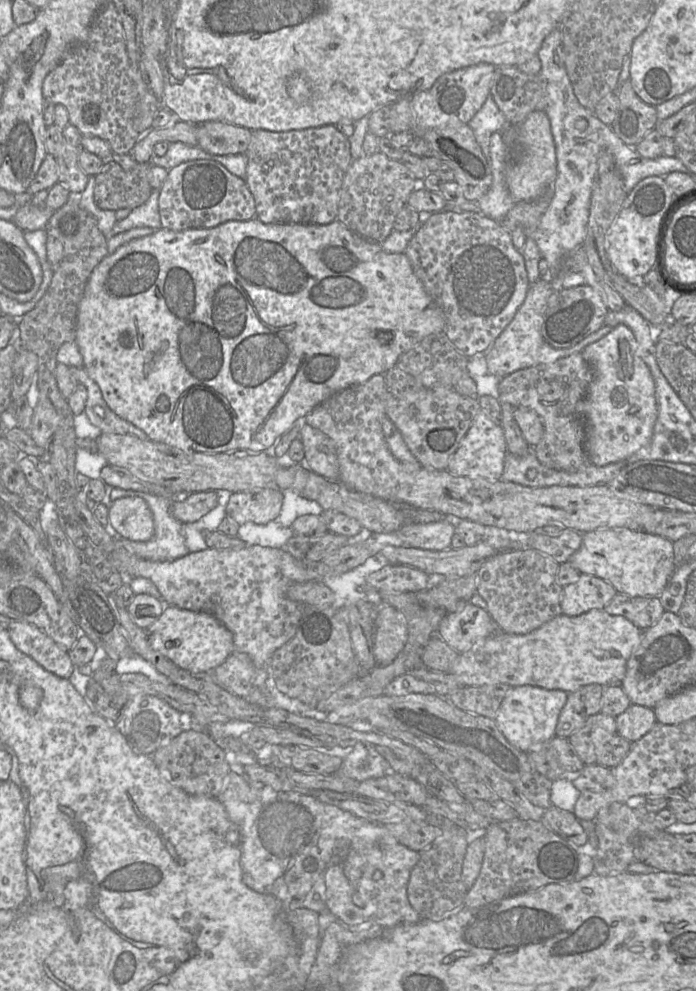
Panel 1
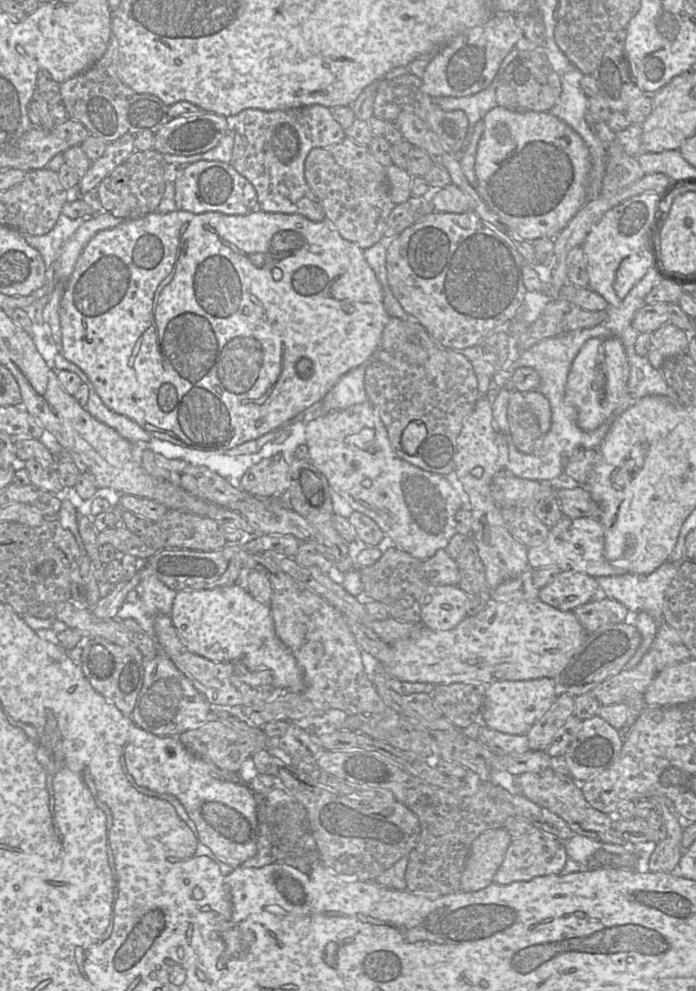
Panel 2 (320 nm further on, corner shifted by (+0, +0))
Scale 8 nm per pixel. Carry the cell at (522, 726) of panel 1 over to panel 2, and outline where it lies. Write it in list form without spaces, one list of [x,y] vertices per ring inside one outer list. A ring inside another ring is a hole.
[[[553,678],[503,680],[488,685],[481,722],[507,734],[526,735],[529,729],[548,711],[557,699]]]

